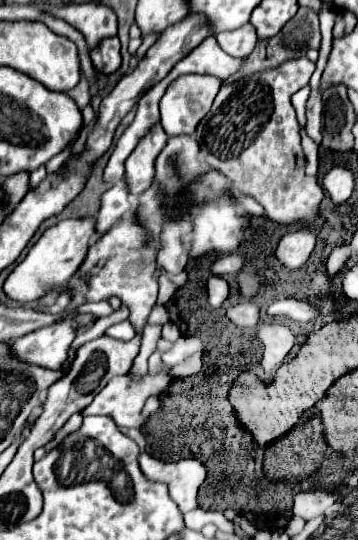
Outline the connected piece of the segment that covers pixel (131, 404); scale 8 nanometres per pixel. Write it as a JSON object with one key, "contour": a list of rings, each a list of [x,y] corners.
{"contour":[[[130,373],[126,375],[116,375],[110,383],[94,397],[94,401],[90,403],[90,407],[86,407],[82,411],[82,415],[110,415],[119,427],[143,428],[145,425],[144,417],[142,417],[142,407],[146,400],[153,395],[162,393],[162,389],[168,387],[166,381],[166,373],[146,373],[144,377],[136,377]]]}

